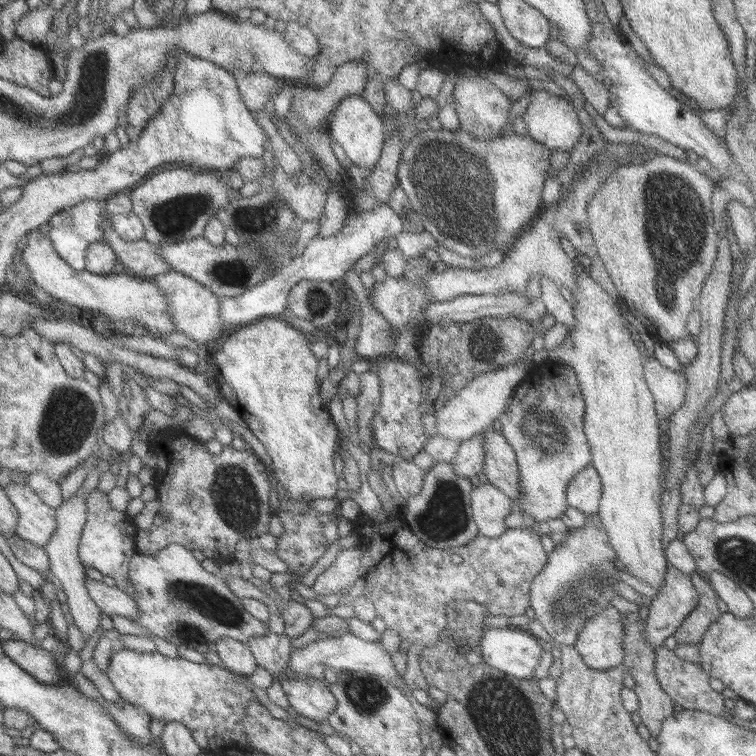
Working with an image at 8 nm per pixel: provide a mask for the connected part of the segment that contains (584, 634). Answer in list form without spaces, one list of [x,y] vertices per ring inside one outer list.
[[[609,605],[583,622],[572,646],[587,668],[604,671],[622,664],[623,632],[623,614]]]

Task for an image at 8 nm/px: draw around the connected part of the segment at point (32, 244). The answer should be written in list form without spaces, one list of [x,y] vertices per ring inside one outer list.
[[[38,229],[29,231],[20,246],[18,258],[27,270],[29,279],[55,301],[65,302],[83,311],[92,311],[113,322],[134,322],[138,328],[146,331],[145,335],[152,337],[174,332],[166,312],[166,302],[151,280],[137,279],[134,274],[128,274],[122,269],[117,269],[108,276],[72,270],[59,259],[48,237],[41,234]]]

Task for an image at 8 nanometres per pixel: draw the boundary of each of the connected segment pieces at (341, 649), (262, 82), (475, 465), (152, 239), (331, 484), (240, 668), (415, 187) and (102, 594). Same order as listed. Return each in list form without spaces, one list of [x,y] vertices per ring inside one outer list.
[[[349,632],[330,635],[323,639],[313,641],[299,649],[292,648],[291,653],[289,653],[287,667],[285,667],[280,674],[273,674],[273,677],[279,681],[281,678],[287,680],[287,678],[291,678],[291,676],[323,680],[323,670],[329,668],[334,672],[359,671],[368,675],[379,676],[394,683],[396,679],[399,678],[399,674],[397,674],[390,656],[391,654],[385,652],[381,643],[375,644],[375,642],[363,641]]]
[[[247,73],[234,75],[237,92],[241,102],[252,114],[262,110],[268,100],[273,100],[279,93],[282,83],[267,73]]]
[[[483,434],[475,435],[460,441],[453,459],[449,461],[451,470],[469,479],[483,470]]]
[[[171,166],[135,185],[127,194],[133,214],[137,215],[143,227],[142,240],[157,247],[201,236],[207,220],[227,206],[227,202],[239,197],[239,191],[227,185],[227,177],[228,173],[198,172],[193,168]]]
[[[264,317],[215,344],[213,362],[216,368],[213,379],[215,387],[221,398],[247,424],[251,434],[263,444],[275,472],[272,481],[279,483],[291,500],[306,502],[324,498],[333,501],[339,495],[333,472],[333,454],[339,450],[341,441],[335,423],[329,416],[327,403],[320,398],[316,382],[317,359],[309,349],[304,334],[281,317]]]
[[[223,637],[216,640],[214,645],[215,652],[225,666],[225,670],[229,670],[229,672],[249,676],[258,667],[251,651],[247,649],[246,643]]]
[[[458,128],[456,131],[449,131],[447,129],[442,129],[440,131],[425,130],[420,134],[416,134],[405,141],[403,149],[401,149],[401,155],[399,155],[399,162],[396,168],[396,178],[397,185],[401,187],[401,190],[407,196],[408,203],[415,214],[421,220],[421,224],[425,231],[427,231],[433,239],[435,239],[438,244],[443,245],[444,248],[455,252],[458,256],[464,258],[471,258],[473,260],[479,259],[481,256],[485,255],[491,248],[505,248],[508,249],[514,241],[537,217],[543,206],[540,201],[541,190],[544,184],[544,180],[547,177],[547,169],[550,167],[551,151],[545,148],[542,144],[537,143],[535,140],[531,140],[529,136],[519,135],[511,133],[511,135],[497,135],[493,139],[477,139],[473,135],[463,131],[463,129]]]
[[[87,576],[85,577],[85,588],[87,588],[89,598],[97,605],[101,614],[109,617],[123,616],[129,620],[137,619],[139,610],[125,591],[115,586],[107,586],[102,581],[95,581]]]

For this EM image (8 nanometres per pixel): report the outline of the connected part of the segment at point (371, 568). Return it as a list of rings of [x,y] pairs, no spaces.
[[[389,494],[389,508],[381,506],[374,516],[367,517],[366,515],[362,517],[357,517],[355,532],[360,543],[358,544],[358,550],[361,552],[361,573],[359,578],[365,580],[369,585],[371,585],[371,591],[367,591],[366,594],[371,593],[371,604],[375,608],[375,617],[381,618],[385,622],[385,628],[395,632],[399,636],[400,640],[406,641],[409,646],[419,646],[419,648],[429,648],[431,644],[438,642],[439,632],[443,631],[446,624],[446,606],[449,602],[455,601],[473,601],[474,603],[480,604],[487,609],[487,612],[491,616],[505,616],[510,617],[513,615],[523,615],[527,607],[529,606],[528,590],[533,580],[533,577],[543,568],[545,561],[547,561],[547,553],[541,548],[540,539],[536,534],[530,529],[525,527],[507,529],[500,536],[496,538],[484,538],[483,536],[475,536],[471,538],[467,543],[458,547],[449,547],[446,549],[432,549],[423,543],[417,536],[411,533],[411,530],[405,525],[403,518],[401,517],[402,511],[395,509],[395,501],[391,494]]]

